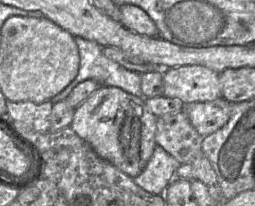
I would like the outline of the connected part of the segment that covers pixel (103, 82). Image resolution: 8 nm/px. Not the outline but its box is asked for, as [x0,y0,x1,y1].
[51,36,143,104]

